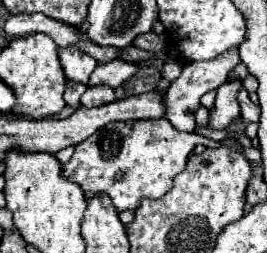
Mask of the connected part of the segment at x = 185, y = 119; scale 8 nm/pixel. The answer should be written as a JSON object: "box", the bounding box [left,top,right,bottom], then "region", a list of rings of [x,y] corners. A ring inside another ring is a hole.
{"box":[165,48,239,132],"region":[[[231,48],[227,52],[223,52],[221,56],[217,56],[215,60],[207,60],[207,62],[187,62],[183,66],[183,72],[181,76],[171,82],[169,90],[165,92],[165,106],[167,106],[167,120],[171,120],[171,124],[177,128],[177,130],[185,130],[185,132],[193,132],[195,130],[195,112],[199,108],[199,98],[209,92],[209,90],[215,90],[219,88],[225,80],[227,80],[227,74],[239,64],[239,52],[237,48]]]}

